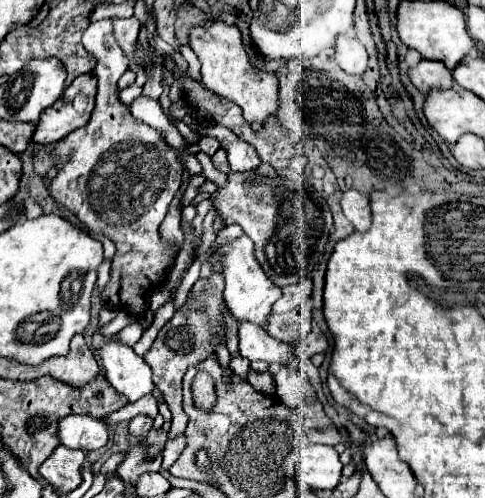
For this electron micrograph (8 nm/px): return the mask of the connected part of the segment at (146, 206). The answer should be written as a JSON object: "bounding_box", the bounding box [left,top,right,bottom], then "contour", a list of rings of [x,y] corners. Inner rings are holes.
{"bounding_box":[51,19,183,315],"contour":[[[111,19],[91,23],[83,31],[83,47],[97,61],[95,69],[93,69],[95,77],[99,79],[97,101],[95,101],[95,109],[91,113],[89,123],[79,127],[71,135],[67,135],[57,145],[57,153],[53,155],[53,159],[55,159],[59,173],[51,181],[51,197],[57,203],[65,205],[71,213],[75,213],[83,225],[87,225],[93,231],[101,231],[105,237],[109,237],[115,243],[117,251],[113,257],[111,281],[105,287],[103,303],[111,305],[115,309],[127,309],[127,311],[133,311],[135,315],[141,315],[149,307],[149,297],[161,287],[159,283],[163,281],[165,267],[169,263],[169,253],[163,249],[163,245],[157,237],[157,229],[167,215],[167,209],[169,209],[169,203],[171,203],[175,191],[179,189],[183,163],[179,161],[177,151],[165,143],[165,139],[161,137],[159,131],[137,121],[129,113],[129,107],[119,103],[117,77],[121,77],[125,73],[129,61],[113,37]]]}

